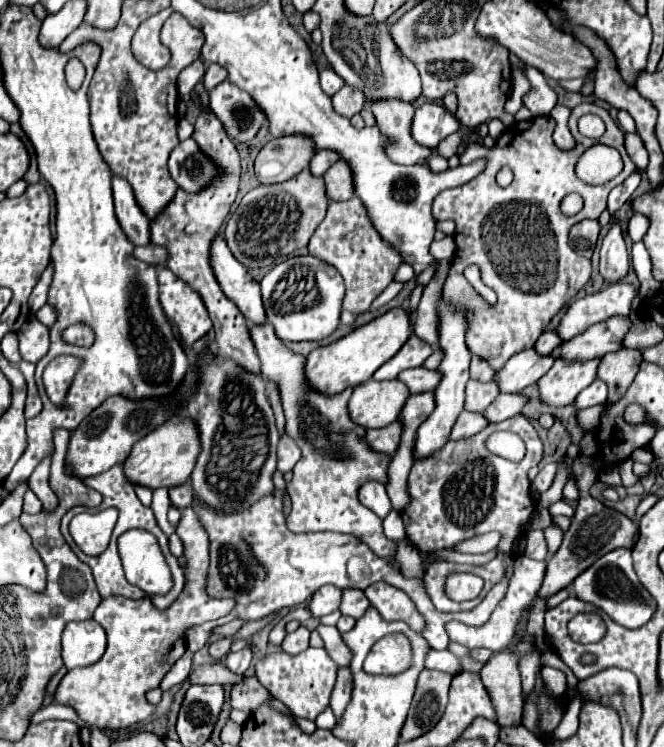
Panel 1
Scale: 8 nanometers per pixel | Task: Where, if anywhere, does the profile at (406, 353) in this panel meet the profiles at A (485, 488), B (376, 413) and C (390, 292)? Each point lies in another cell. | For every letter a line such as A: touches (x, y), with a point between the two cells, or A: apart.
A: apart
B: touches (383, 380)
C: apart

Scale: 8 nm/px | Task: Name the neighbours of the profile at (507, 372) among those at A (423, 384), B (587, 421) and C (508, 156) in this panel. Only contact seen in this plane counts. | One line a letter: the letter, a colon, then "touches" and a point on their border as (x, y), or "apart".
A: apart
B: apart
C: touches (513, 355)

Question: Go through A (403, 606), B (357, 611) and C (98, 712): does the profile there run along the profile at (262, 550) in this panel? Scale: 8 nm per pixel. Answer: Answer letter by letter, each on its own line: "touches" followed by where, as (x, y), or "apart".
A: touches (406, 593)
B: touches (354, 587)
C: touches (207, 579)

